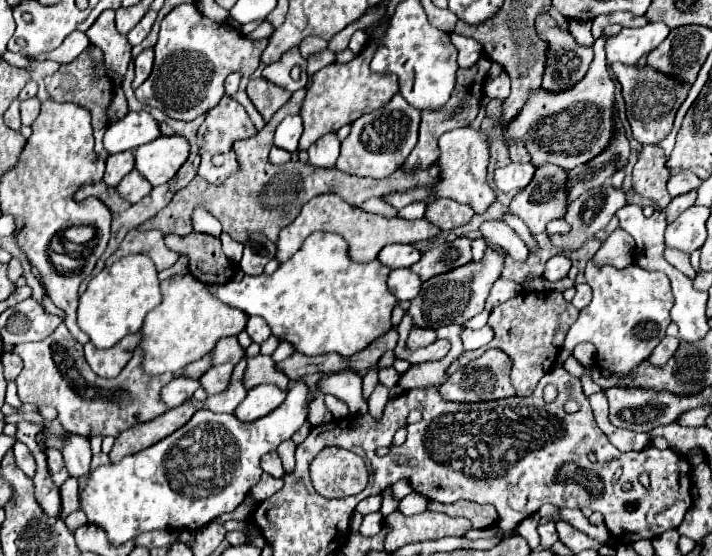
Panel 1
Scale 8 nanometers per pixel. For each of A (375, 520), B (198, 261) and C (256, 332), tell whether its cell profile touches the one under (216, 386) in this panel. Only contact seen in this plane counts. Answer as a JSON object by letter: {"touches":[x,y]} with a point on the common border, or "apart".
{"A":"apart","B":"apart","C":"apart"}

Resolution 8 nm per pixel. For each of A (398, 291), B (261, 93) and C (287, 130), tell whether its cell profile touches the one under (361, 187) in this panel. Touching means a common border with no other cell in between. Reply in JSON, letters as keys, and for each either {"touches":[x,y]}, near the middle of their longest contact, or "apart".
{"A":"apart","B":{"touches":[278,108]},"C":{"touches":[279,123]}}

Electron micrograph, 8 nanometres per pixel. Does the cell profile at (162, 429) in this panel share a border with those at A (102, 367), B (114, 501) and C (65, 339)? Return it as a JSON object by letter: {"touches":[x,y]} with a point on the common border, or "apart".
{"A":"apart","B":{"touches":[157,441]},"C":{"touches":[141,423]}}

